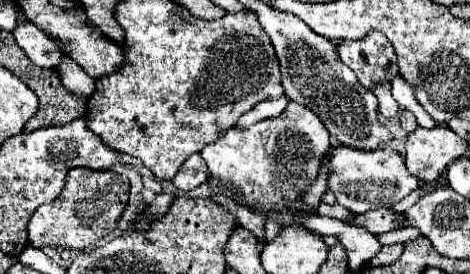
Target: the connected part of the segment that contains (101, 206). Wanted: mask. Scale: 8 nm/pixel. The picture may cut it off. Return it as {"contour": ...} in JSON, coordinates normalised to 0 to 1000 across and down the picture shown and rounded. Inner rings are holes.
{"contour":[[[155,613],[143,635],[138,679],[121,730],[109,745],[91,745],[74,766],[62,803],[62,891],[70,905],[96,898],[143,898],[143,905],[181,905],[228,861],[274,723],[274,657],[270,642],[245,620],[189,620],[189,613]]]}

